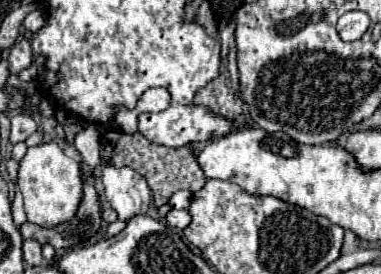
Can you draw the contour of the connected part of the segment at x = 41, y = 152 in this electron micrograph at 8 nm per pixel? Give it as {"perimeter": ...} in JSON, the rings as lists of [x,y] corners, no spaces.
{"perimeter":[[[56,142],[38,144],[38,146],[28,148],[26,156],[20,162],[16,184],[24,196],[24,208],[26,208],[28,222],[34,222],[46,228],[52,228],[52,226],[58,226],[70,220],[70,216],[74,216],[82,200],[80,166],[72,158],[68,158]]]}

